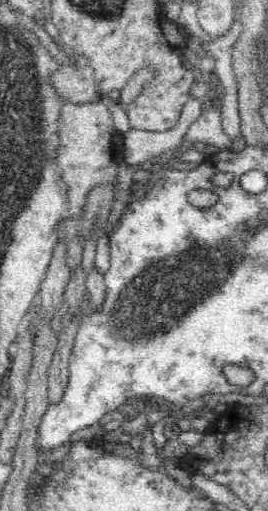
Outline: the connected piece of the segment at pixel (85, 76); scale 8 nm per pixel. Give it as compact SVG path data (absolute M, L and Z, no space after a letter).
M62 65L51 75L51 81L58 96L76 105L93 101L100 95L94 72L86 67Z

